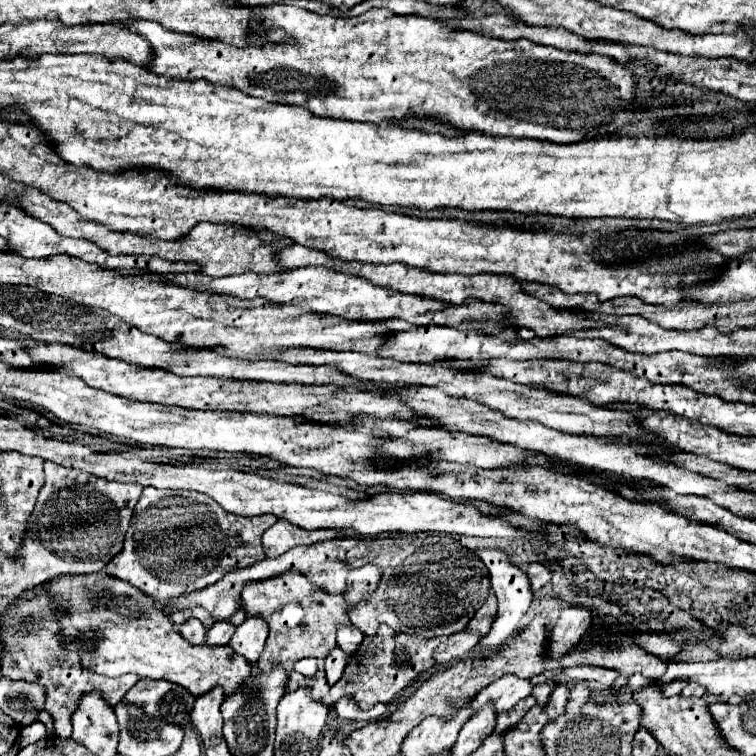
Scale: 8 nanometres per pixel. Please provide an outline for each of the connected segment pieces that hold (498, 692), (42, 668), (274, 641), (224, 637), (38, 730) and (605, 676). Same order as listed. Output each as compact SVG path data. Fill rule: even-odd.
M501 676L493 684L489 684L489 688L483 688L475 696L475 700L473 700L473 712L477 712L483 704L489 704L489 702L495 704L497 714L507 712L519 700L527 698L531 694L531 690L533 690L533 684L529 680L521 680L517 676Z
M35 596L29 602L19 602L15 610L7 616L3 616L3 630L1 630L1 642L5 644L3 658L1 658L1 670L3 676L9 676L11 680L27 680L35 682L45 688L45 712L51 714L55 722L55 734L61 738L71 736L71 714L77 706L77 700L87 692L101 692L103 698L115 706L129 688L135 686L139 676L125 674L119 678L105 678L91 670L81 668L81 652L79 644L69 642L65 644L61 638L57 638L57 620L51 612L51 598L49 596Z
M365 564L357 570L353 570L353 576L347 578L347 590L343 594L329 594L311 584L303 574L295 572L281 572L269 580L259 580L257 584L249 584L245 592L241 592L241 598L247 608L247 616L261 616L269 624L269 638L265 644L265 650L261 654L261 670L267 672L275 664L283 664L285 670L289 670L289 684L287 692L297 690L301 686L311 688L311 694L315 698L323 698L329 692L329 684L325 678L325 670L319 668L313 678L303 676L293 670L293 664L301 658L317 658L319 666L323 664L327 652L337 644L335 634L339 626L349 624L349 610L355 608L361 600L367 600L369 594L379 586L383 578L381 568L375 568L373 564Z
M217 622L211 630L207 630L207 644L229 644L235 626L231 628L227 622Z
M33 722L33 724L21 728L21 734L19 734L17 744L19 744L21 748L25 748L25 746L37 742L37 740L43 740L43 738L47 738L47 730L45 730L45 726L43 726L41 722Z
M573 666L573 668L565 668L563 674L569 680L583 682L583 684L595 688L597 692L601 688L609 688L611 682L617 678L617 672L607 670L607 668L599 668L599 666Z

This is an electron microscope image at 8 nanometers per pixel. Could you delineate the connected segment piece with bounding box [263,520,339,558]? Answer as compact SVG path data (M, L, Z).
M279 520L263 534L263 548L267 558L275 558L293 546L319 544L325 540L333 540L337 536L339 536L337 530L303 530L285 520Z

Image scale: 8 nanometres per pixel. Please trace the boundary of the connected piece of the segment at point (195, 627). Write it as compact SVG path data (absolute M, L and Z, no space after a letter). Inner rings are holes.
M189 618L187 622L183 622L179 626L179 632L191 644L203 644L205 642L205 626L197 618Z

